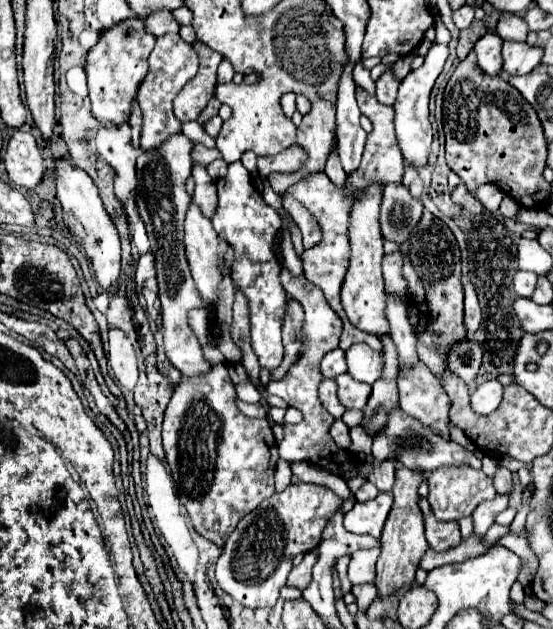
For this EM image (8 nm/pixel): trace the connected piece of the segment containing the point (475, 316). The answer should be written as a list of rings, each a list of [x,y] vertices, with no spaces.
[[[465,283],[465,325],[467,325],[469,339],[473,337],[473,333],[481,325],[481,309],[479,309],[475,287],[471,283]]]

